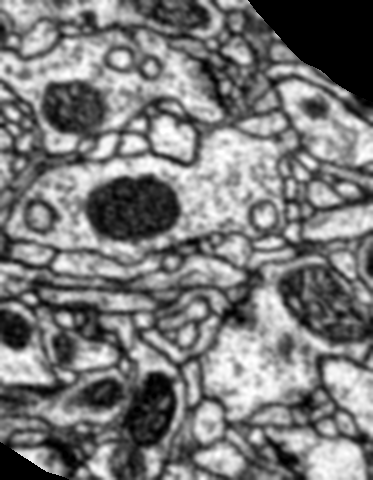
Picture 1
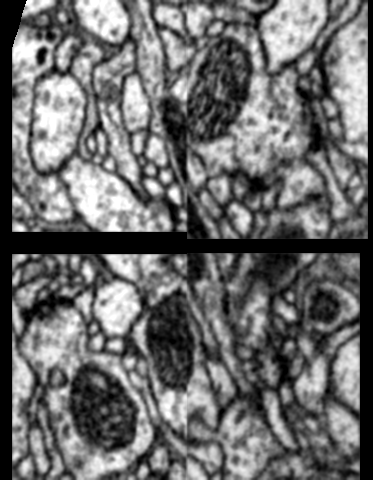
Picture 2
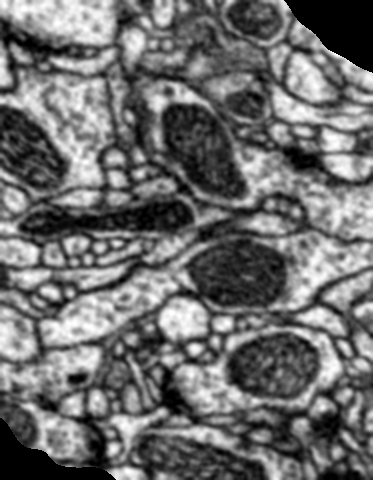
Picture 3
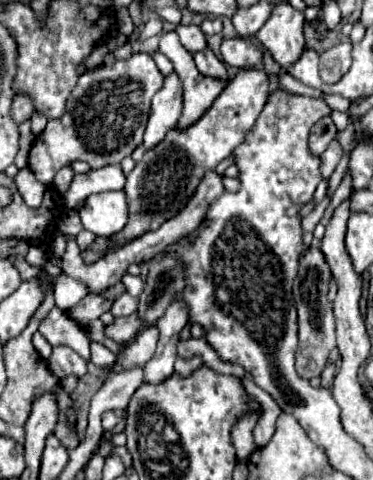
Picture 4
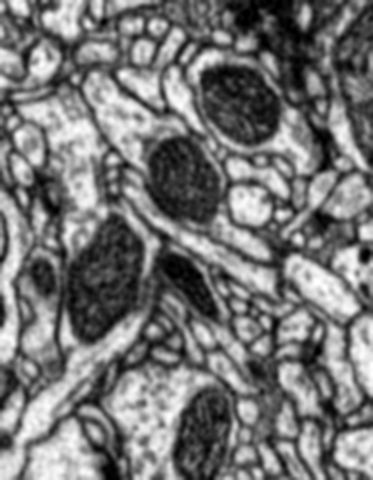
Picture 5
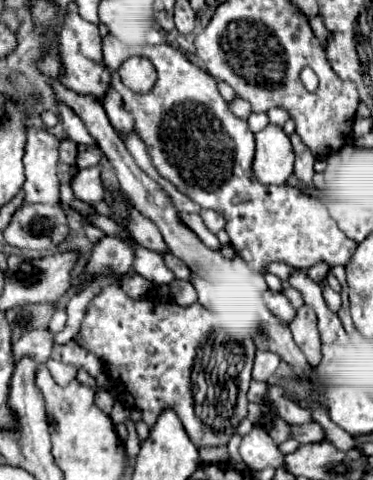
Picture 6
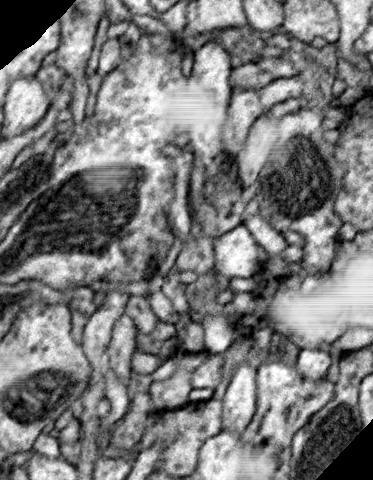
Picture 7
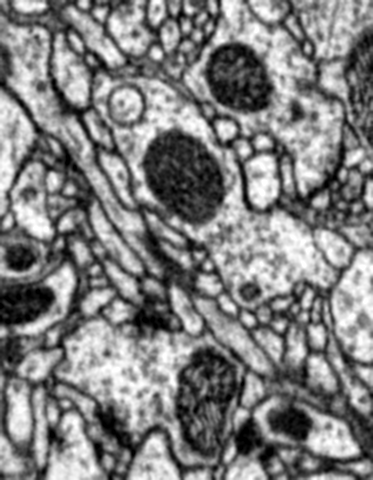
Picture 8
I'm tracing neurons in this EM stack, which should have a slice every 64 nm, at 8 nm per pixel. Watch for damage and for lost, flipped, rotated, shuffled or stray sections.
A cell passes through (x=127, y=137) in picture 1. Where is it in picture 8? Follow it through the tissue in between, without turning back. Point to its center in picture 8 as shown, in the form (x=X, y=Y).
(x=244, y=150)

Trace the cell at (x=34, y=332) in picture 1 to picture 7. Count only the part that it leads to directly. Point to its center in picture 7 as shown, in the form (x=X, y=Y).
(x=25, y=107)

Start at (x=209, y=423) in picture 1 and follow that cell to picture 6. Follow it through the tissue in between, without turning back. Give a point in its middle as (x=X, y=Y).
(x=38, y=344)

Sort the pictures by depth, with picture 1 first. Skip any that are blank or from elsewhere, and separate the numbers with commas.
1, 8, 6, 2, 3, 5, 4, 7

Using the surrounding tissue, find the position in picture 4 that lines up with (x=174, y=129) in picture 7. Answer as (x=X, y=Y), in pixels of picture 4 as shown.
(x=236, y=163)

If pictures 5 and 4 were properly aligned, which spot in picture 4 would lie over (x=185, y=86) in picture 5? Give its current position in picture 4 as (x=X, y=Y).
(x=161, y=88)

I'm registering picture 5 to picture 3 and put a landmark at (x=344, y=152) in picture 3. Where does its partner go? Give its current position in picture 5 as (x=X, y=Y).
(x=25, y=159)

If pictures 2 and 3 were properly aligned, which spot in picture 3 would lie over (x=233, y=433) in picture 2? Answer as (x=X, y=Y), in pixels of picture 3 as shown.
(x=348, y=227)

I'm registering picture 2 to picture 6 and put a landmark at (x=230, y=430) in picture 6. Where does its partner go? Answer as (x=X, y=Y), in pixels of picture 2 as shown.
(x=217, y=46)

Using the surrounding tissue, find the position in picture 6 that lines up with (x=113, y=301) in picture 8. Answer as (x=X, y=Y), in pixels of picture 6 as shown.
(x=126, y=269)

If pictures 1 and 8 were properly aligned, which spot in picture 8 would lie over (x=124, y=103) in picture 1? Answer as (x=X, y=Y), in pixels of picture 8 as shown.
(x=268, y=113)

